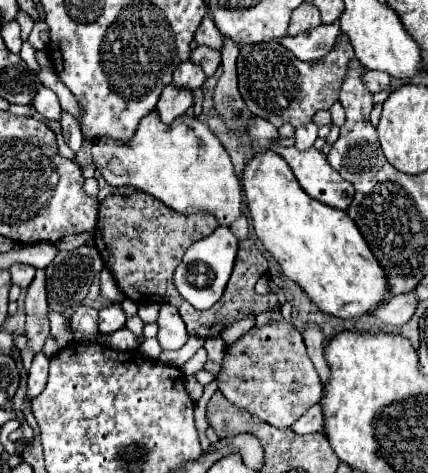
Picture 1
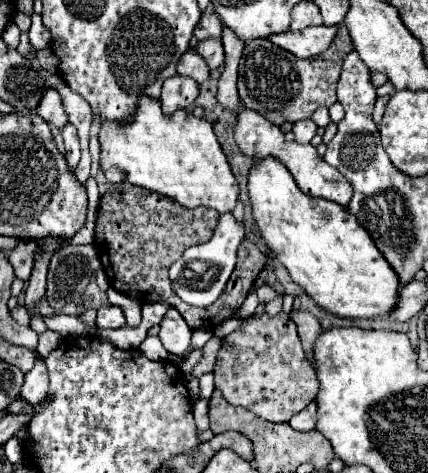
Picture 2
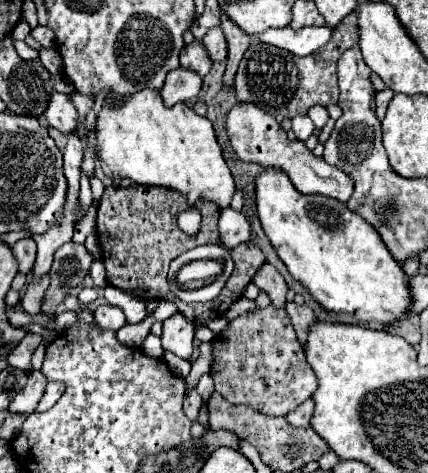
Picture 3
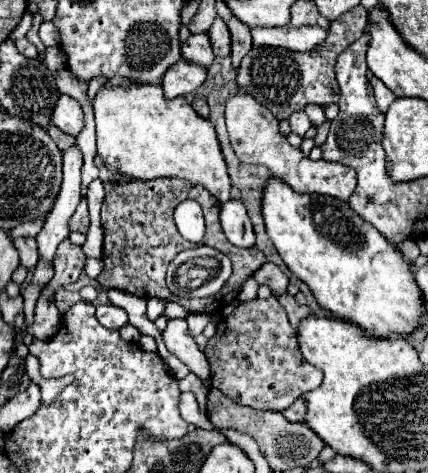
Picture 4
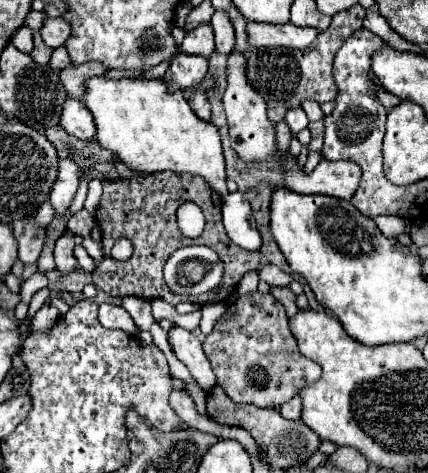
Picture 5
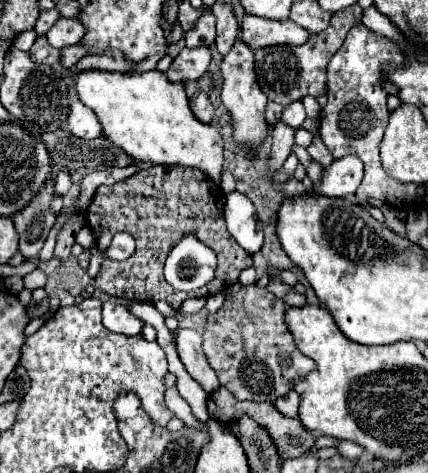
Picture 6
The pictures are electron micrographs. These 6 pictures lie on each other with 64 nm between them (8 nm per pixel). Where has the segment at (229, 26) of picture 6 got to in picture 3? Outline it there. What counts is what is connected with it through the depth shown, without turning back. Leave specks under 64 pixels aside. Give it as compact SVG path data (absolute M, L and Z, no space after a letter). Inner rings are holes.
M212 28L202 40L204 48L208 50L208 56L212 62L224 62L226 60L226 38L222 34L222 28Z

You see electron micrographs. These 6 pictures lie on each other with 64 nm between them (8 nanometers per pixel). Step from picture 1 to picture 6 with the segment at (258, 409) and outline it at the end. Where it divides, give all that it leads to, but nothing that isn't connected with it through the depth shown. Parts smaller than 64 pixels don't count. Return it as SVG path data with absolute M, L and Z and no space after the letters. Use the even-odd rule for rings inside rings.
M258 286L240 288L240 292L228 296L224 306L208 318L204 330L204 354L218 374L224 388L236 396L236 400L250 402L276 402L284 398L294 384L298 384L316 366L310 358L298 352L294 338L284 322L286 304ZM264 366L270 376L264 376Z

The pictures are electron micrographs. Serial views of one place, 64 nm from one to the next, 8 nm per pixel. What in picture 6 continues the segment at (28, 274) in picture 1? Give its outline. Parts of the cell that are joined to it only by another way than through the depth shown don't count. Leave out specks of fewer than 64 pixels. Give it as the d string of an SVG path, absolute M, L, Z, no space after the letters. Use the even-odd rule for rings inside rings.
M54 176L48 180L48 186L12 220L16 226L16 232L20 236L20 252L26 260L32 260L42 250L48 230L52 228L56 216L50 214L50 200L52 200L52 184Z

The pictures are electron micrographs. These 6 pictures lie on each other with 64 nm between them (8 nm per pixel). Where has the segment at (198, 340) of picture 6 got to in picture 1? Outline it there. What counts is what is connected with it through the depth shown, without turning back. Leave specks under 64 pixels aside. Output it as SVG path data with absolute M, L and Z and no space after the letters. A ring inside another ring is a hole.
M162 304L158 314L158 342L164 350L178 350L186 344L188 332L186 326L178 314L178 310L172 304Z

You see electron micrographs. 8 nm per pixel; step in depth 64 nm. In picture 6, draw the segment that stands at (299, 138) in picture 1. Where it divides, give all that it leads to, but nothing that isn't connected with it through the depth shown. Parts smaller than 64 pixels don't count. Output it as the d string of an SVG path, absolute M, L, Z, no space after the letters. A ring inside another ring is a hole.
M300 100L294 102L294 104L290 104L290 106L282 112L282 122L286 122L288 126L292 126L294 130L298 130L304 120L306 120L306 112L304 112L304 106L302 106Z

